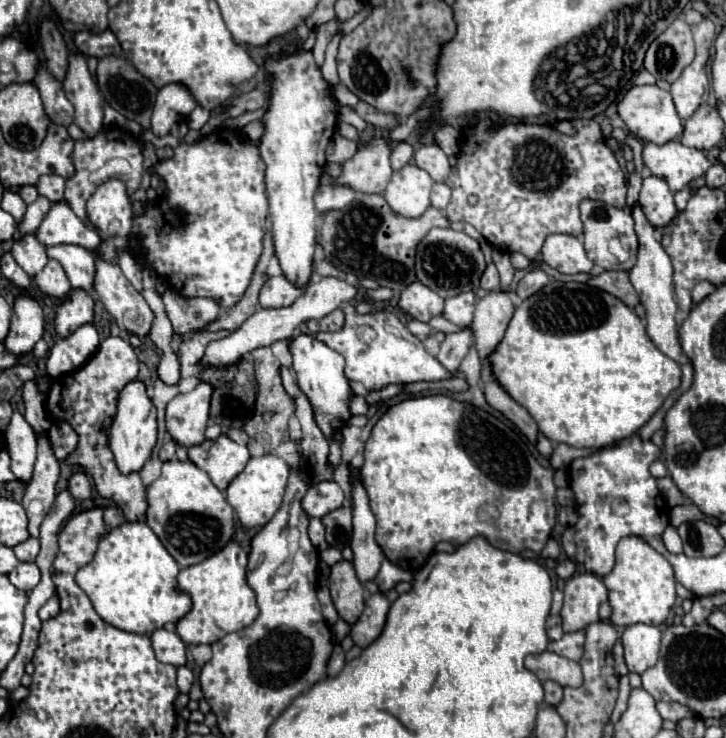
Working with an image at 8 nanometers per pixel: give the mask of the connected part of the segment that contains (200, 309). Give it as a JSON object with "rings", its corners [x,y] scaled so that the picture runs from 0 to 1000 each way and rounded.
{"rings":[[[240,393],[223,398],[229,425],[237,436],[240,450],[248,458],[259,458],[303,428],[303,412],[292,404],[256,404]]]}

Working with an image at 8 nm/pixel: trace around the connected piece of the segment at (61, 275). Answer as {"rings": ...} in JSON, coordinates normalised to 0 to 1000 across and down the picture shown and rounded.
{"rings":[[[66,352],[63,363],[47,374],[52,390],[58,396],[63,396],[66,401],[77,401],[77,404],[88,404],[96,396],[96,379],[85,363],[85,358],[80,358],[80,352]]]}

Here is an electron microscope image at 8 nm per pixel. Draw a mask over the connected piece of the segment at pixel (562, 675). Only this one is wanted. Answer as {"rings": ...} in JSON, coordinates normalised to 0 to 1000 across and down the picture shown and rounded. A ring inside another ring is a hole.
{"rings":[[[747,883],[725,889],[725,905],[736,911],[747,924],[760,921],[771,930],[802,930],[802,908],[799,900],[791,894],[782,894],[777,889],[769,889],[763,883]]]}

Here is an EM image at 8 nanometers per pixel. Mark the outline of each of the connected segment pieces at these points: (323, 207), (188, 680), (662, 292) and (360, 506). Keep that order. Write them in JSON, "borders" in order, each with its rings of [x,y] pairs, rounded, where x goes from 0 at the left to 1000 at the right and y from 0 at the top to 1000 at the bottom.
{"borders":[[[[441,252],[433,266],[435,285],[444,293],[457,285],[471,285],[477,276],[482,276],[482,271],[488,271],[488,260],[471,252]]],[[[256,902],[245,905],[245,932],[248,932],[248,938],[259,940],[262,930],[264,930],[264,921],[267,921],[267,916],[264,916],[264,911]]],[[[882,276],[871,279],[871,295],[876,301],[876,317],[879,317],[879,352],[873,358],[873,363],[865,369],[868,371],[868,382],[873,388],[873,393],[882,398],[884,415],[890,417],[890,450],[895,455],[895,461],[923,485],[928,485],[934,493],[948,491],[948,485],[942,482],[937,463],[934,463],[934,453],[931,453],[931,409],[928,409],[928,385],[926,385],[926,355],[923,347],[915,341],[912,331],[901,322],[901,309],[898,304],[890,298]]],[[[488,640],[488,650],[485,650],[485,672],[488,672],[488,726],[485,726],[485,748],[488,748],[488,770],[490,770],[490,780],[496,789],[507,789],[515,786],[523,764],[529,759],[529,748],[526,743],[518,737],[515,732],[515,721],[518,721],[518,702],[510,694],[507,686],[507,672],[504,664],[499,661],[496,653],[496,640]]]]}

